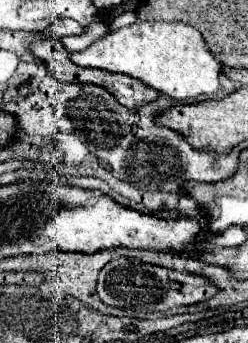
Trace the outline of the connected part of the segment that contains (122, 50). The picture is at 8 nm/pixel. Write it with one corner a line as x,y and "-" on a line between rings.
140,21
130,27
108,33
90,47
70,53
78,67
96,67
112,73
124,73
142,79
146,85
164,93
170,99
194,99
198,95
216,93
220,77
220,61
208,51
200,31
184,23

